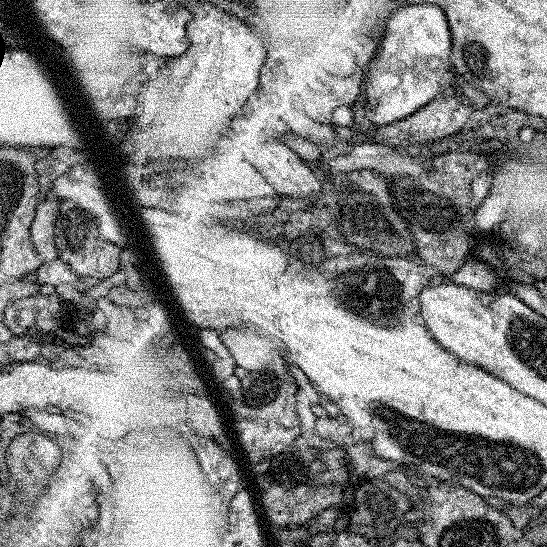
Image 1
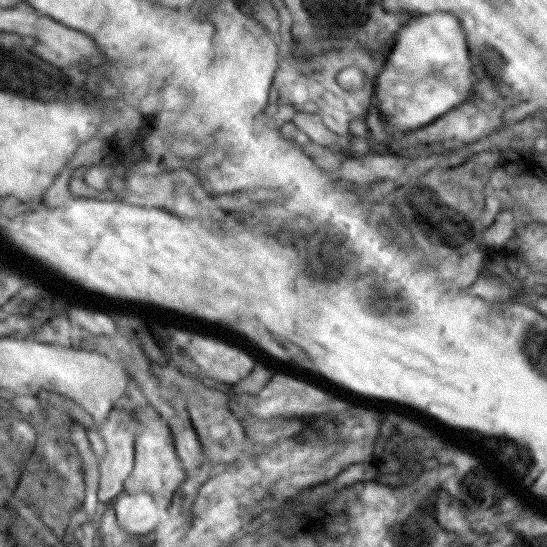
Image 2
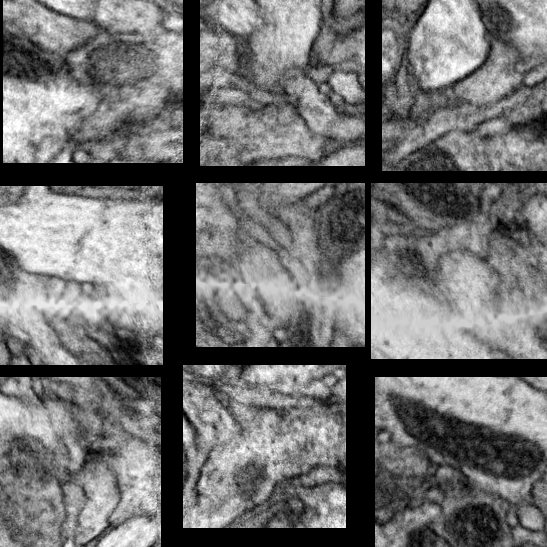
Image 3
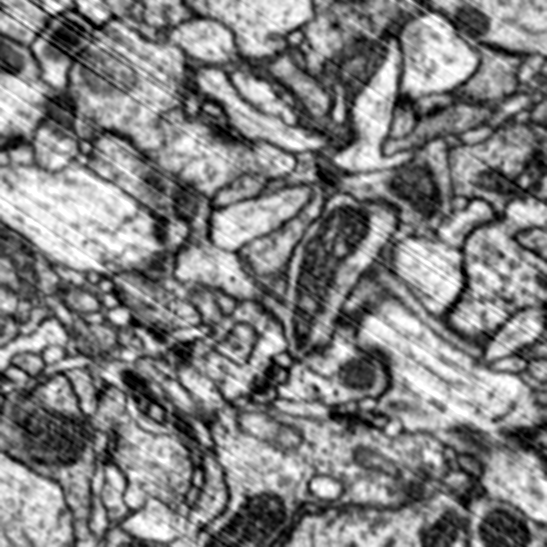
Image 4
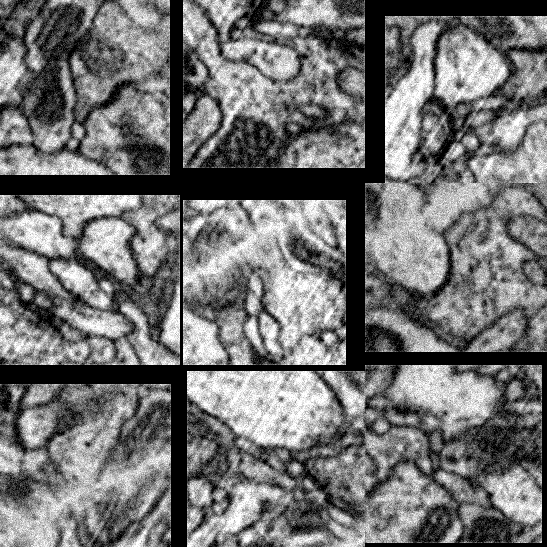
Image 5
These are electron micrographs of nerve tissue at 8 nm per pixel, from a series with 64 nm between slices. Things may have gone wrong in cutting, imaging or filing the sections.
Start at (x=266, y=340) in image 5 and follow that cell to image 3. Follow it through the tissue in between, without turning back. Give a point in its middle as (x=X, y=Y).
(x=90, y=523)

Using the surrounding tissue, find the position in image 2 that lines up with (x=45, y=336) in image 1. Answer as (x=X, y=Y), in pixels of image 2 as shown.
(x=25, y=306)

